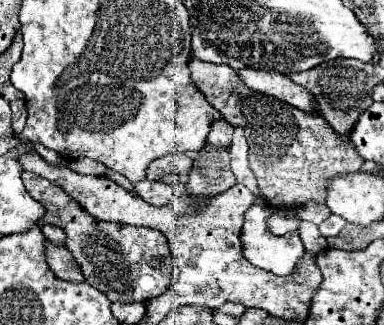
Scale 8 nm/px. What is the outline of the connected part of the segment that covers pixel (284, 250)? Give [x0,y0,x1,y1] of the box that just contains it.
[241,204,305,276]

